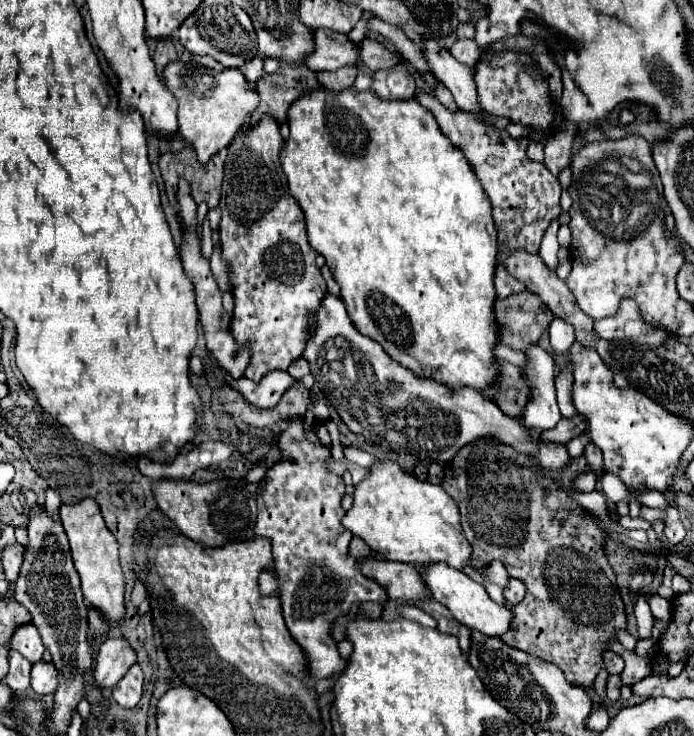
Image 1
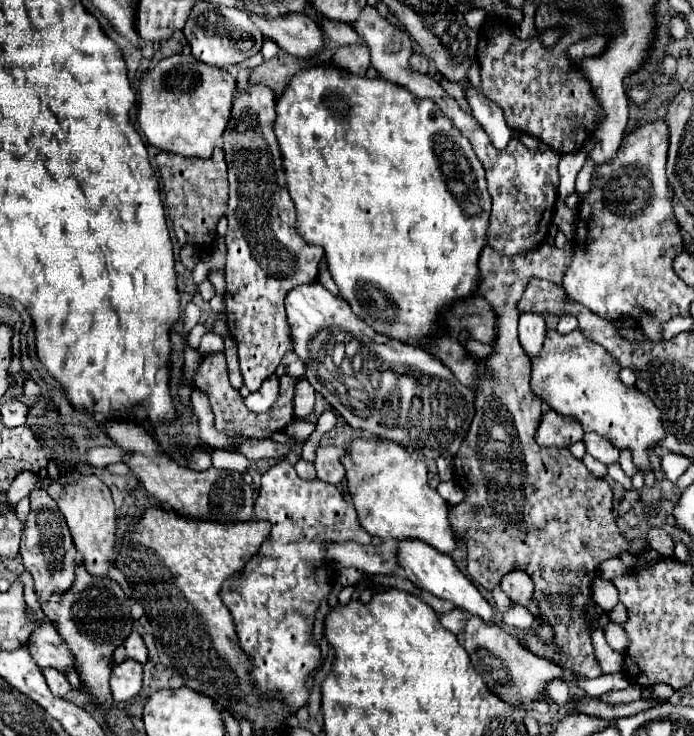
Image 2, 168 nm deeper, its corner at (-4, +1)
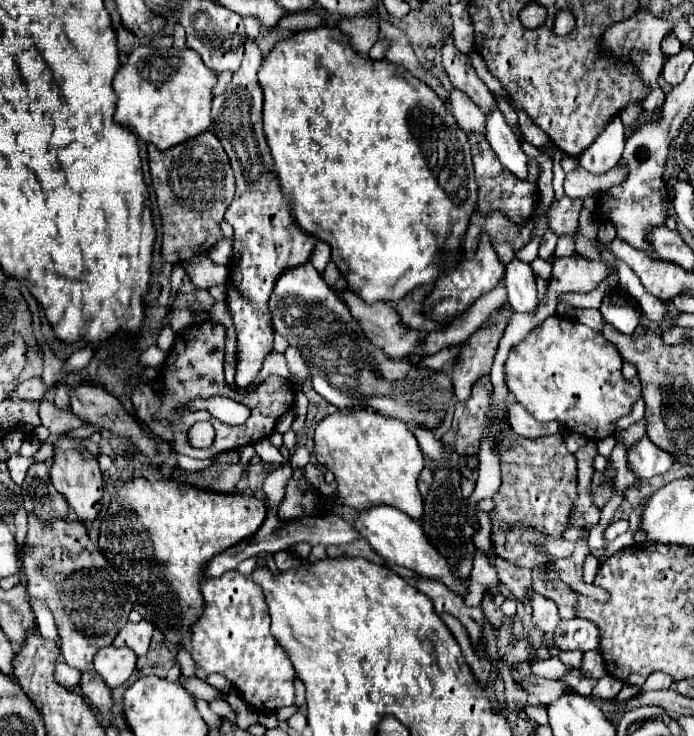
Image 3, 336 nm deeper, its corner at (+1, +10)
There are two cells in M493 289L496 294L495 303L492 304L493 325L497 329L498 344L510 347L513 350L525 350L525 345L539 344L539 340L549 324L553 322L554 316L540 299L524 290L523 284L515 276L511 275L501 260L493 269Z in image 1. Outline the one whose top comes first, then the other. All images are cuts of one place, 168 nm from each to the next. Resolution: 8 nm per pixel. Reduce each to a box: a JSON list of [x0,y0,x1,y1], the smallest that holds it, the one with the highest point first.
[[493,260,524,300],[492,290,554,353]]

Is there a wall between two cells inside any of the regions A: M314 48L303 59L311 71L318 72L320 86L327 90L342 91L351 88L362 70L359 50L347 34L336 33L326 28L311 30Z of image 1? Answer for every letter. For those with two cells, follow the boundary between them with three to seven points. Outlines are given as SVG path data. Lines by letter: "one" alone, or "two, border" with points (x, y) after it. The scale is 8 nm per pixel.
A: two, border (360, 65), (348, 63), (334, 70), (324, 69), (318, 72)

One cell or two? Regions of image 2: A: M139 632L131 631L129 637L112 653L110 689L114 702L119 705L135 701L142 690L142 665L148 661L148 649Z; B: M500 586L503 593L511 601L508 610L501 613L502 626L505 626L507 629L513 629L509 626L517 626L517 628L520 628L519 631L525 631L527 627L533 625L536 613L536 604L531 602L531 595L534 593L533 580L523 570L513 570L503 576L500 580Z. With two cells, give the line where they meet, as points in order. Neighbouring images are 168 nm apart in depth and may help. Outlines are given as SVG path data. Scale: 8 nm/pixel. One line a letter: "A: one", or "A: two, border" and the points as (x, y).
A: two, border (142, 664), (139, 661), (127, 658), (112, 667)
B: two, border (511, 603), (518, 602), (534, 614)

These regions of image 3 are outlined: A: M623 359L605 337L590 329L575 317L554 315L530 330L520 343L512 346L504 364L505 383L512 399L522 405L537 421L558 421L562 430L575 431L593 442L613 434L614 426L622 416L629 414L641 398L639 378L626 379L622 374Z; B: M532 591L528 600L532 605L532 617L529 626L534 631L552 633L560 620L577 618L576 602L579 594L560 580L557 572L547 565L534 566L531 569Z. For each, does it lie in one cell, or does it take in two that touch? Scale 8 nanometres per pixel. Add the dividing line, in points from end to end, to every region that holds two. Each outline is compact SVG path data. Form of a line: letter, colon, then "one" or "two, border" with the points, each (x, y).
A: one
B: two, border (532, 591), (549, 598), (555, 605), (560, 619)

